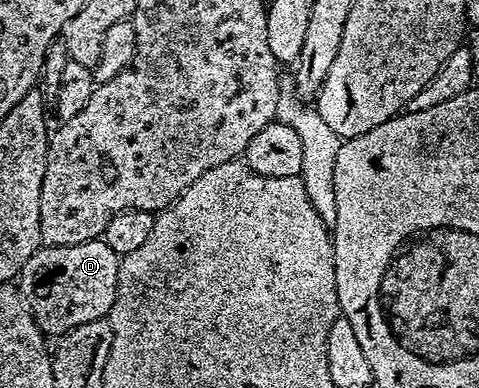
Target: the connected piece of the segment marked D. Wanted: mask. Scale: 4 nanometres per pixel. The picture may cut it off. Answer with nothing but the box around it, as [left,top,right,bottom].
[17,240,121,336]

